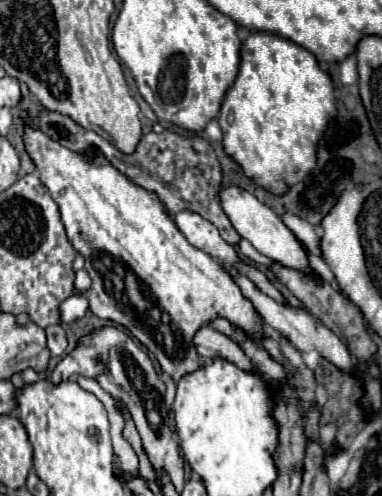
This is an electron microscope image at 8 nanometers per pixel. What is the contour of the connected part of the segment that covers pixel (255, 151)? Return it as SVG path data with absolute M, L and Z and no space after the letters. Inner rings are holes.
M251 31L241 45L237 79L225 93L219 111L225 153L243 167L247 177L255 179L255 183L273 193L285 193L287 187L301 181L315 167L315 145L335 113L337 109L331 77L319 67L317 57L311 51L275 33Z

